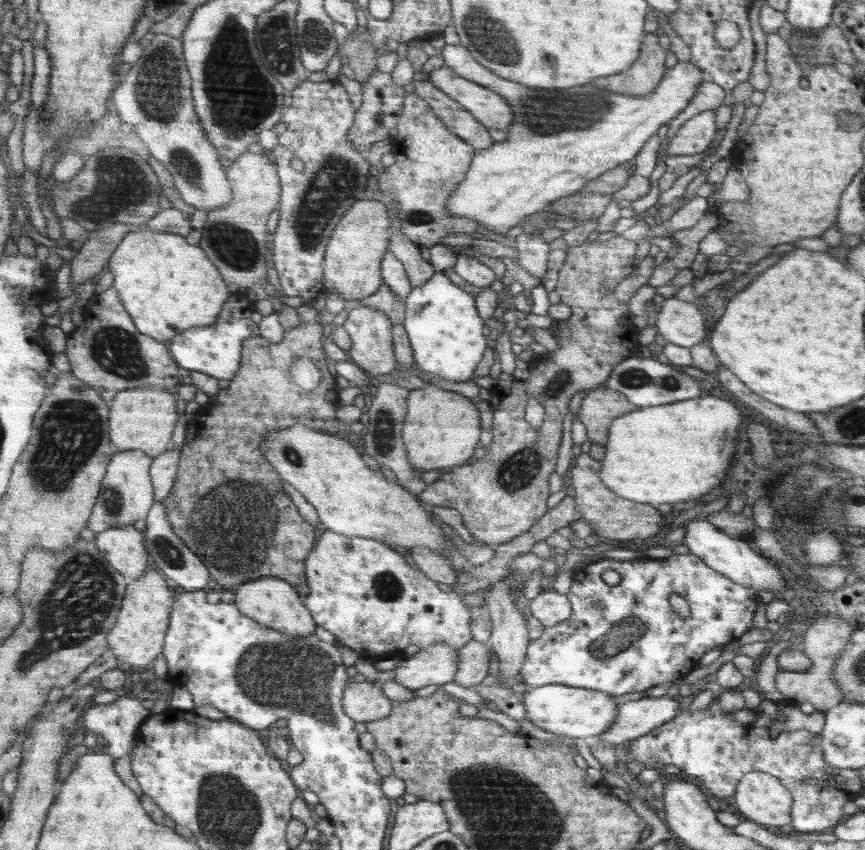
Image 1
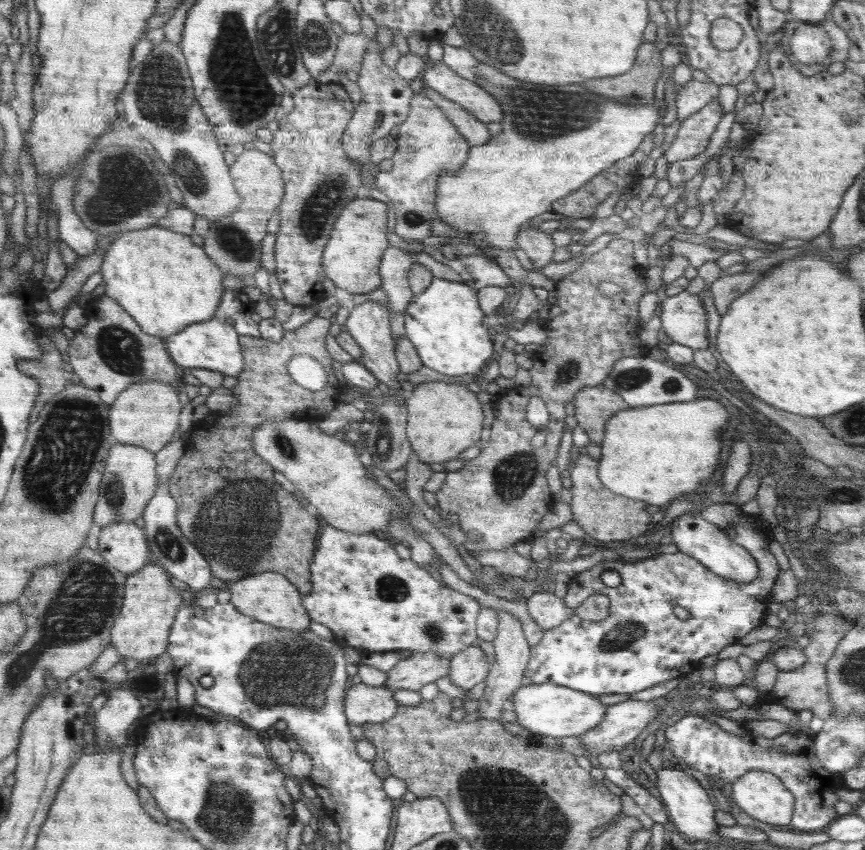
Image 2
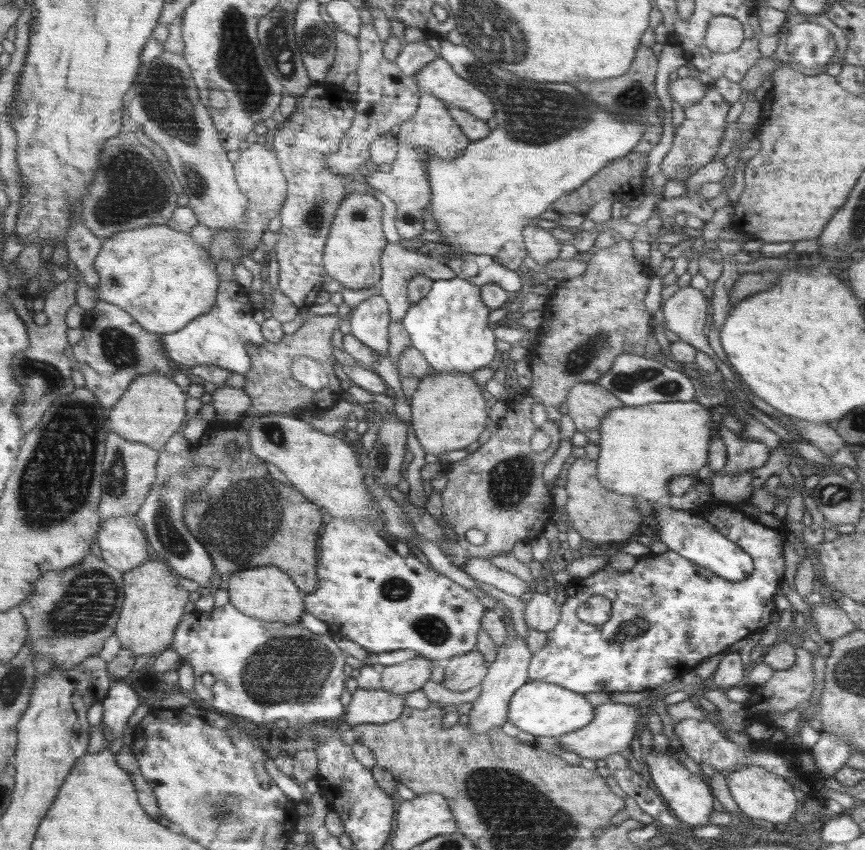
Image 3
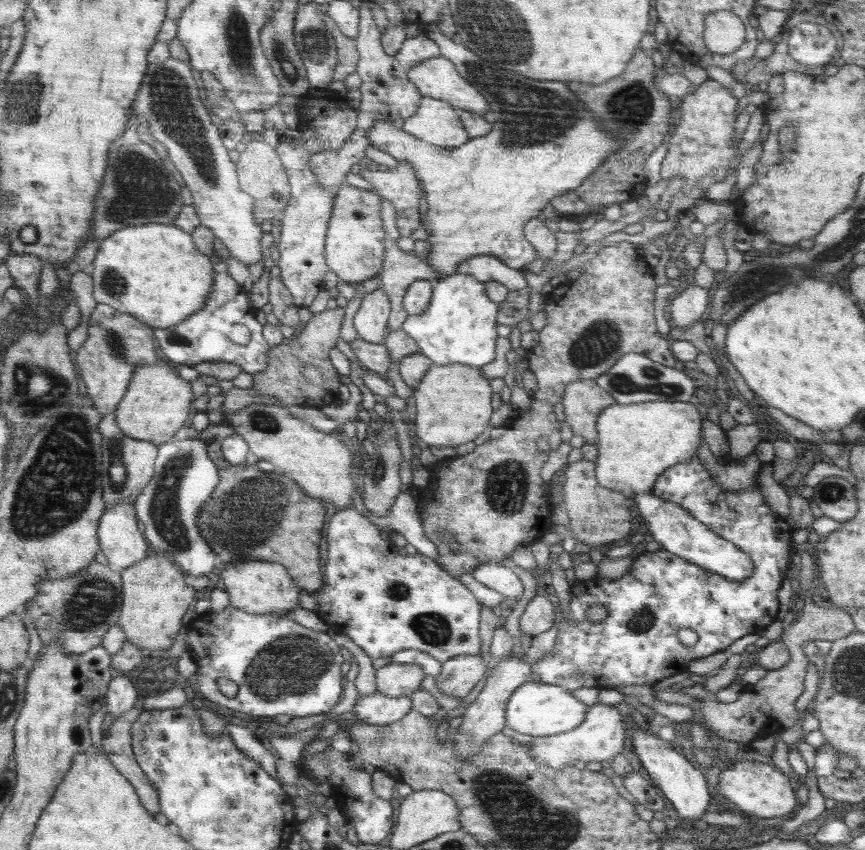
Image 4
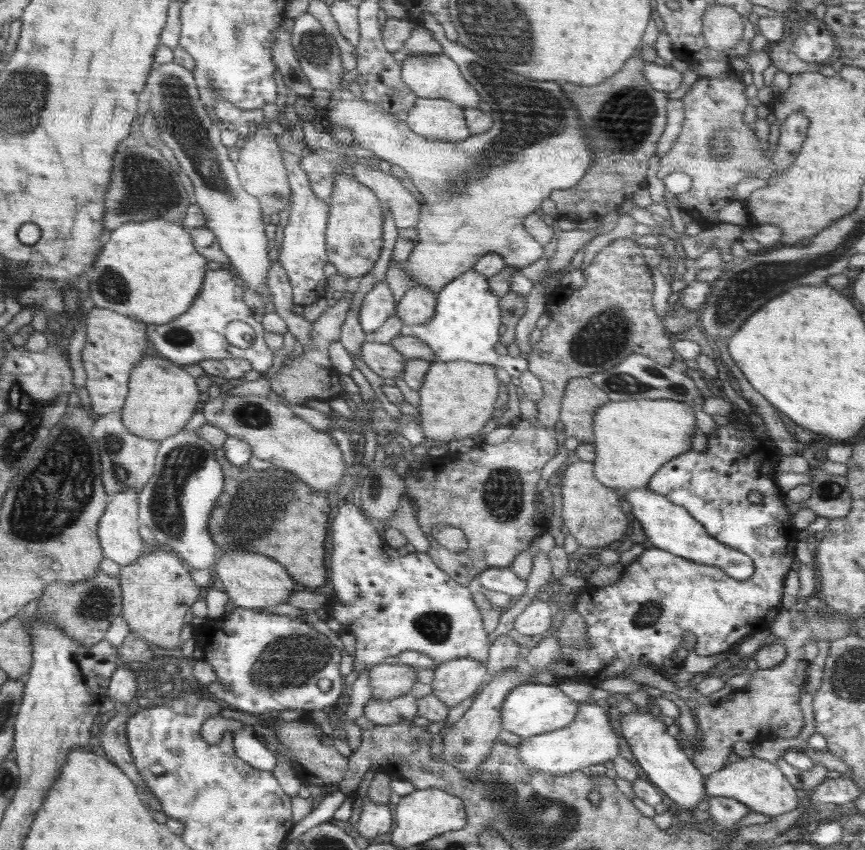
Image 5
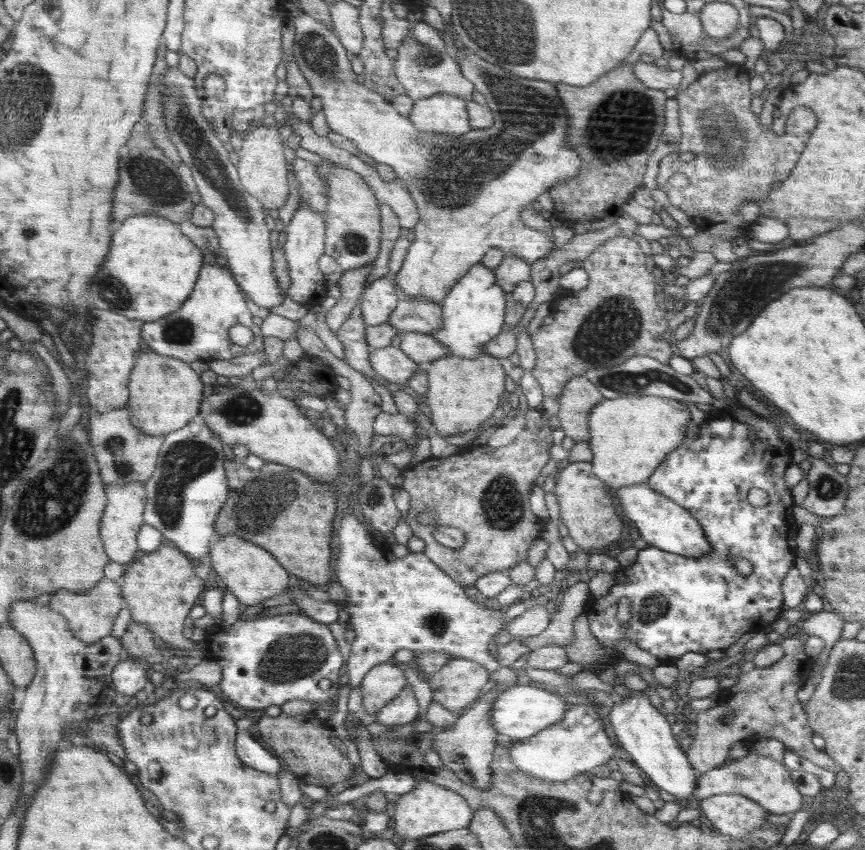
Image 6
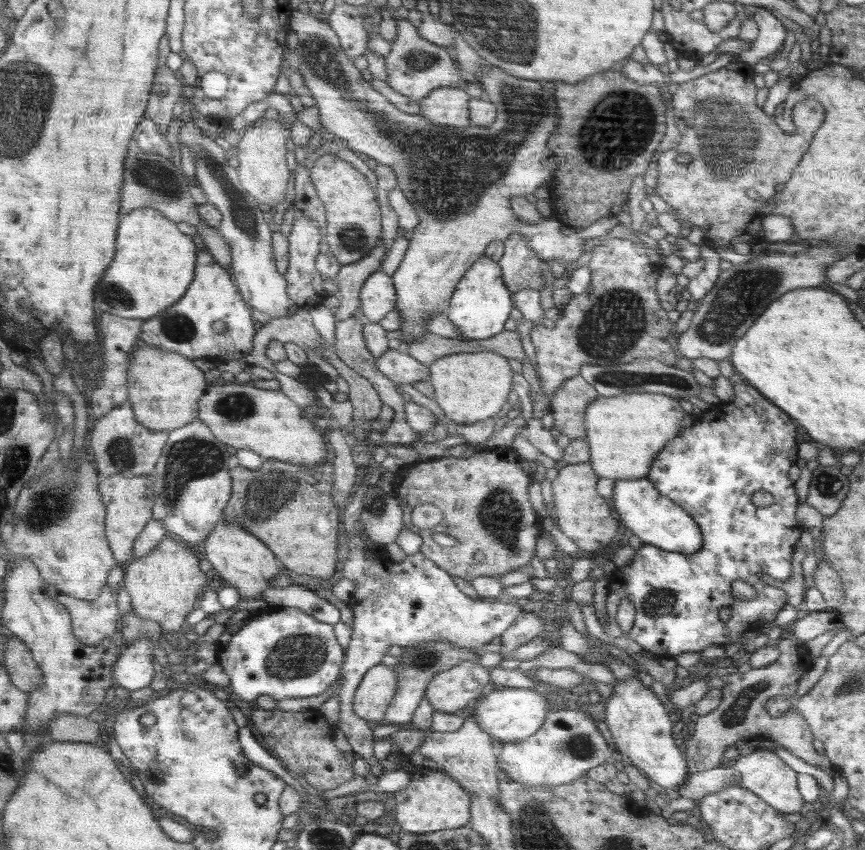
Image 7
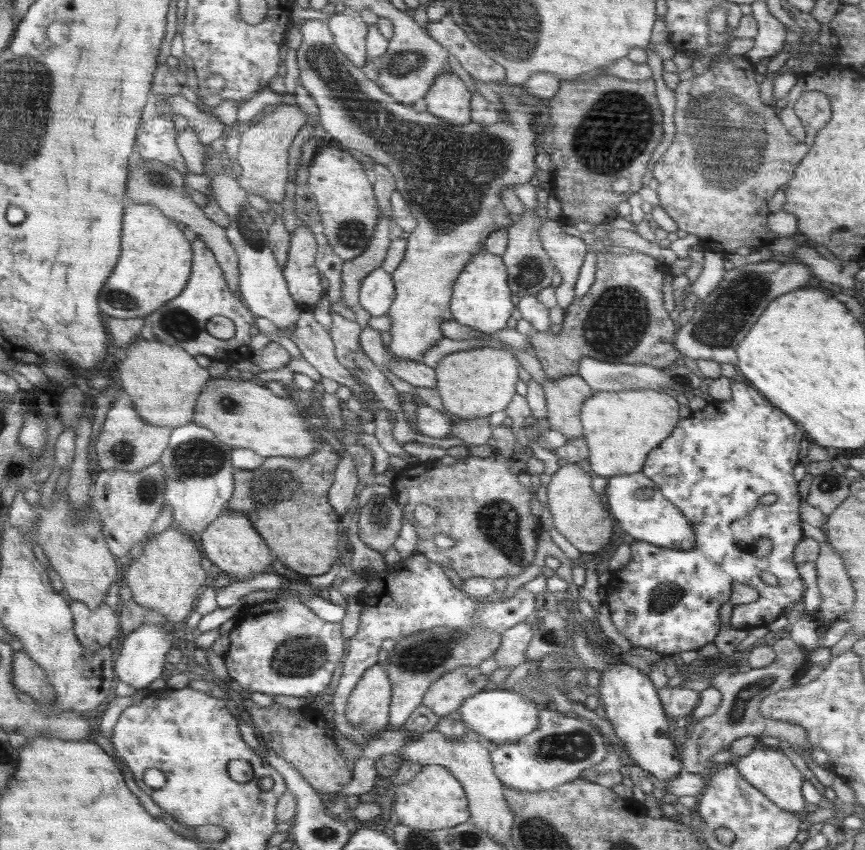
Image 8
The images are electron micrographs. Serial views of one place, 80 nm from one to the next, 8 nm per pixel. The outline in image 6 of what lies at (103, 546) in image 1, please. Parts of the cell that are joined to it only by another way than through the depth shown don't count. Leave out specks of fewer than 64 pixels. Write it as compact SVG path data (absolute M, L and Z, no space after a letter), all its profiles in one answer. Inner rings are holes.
M129 482L109 484L107 490L107 509L103 514L100 534L102 535L103 545L106 547L107 555L111 562L115 562L125 567L132 564L132 560L138 554L136 546L136 534L142 526L142 514L147 505L147 490L143 482Z

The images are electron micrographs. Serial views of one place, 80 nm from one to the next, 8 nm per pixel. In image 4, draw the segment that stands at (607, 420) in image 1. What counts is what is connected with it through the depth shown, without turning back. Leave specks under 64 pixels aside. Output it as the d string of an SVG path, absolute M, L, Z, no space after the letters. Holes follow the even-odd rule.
M595 379L571 382L561 403L572 434L581 436L585 443L592 445L599 442L597 422L600 414L609 406L618 404L616 398L608 394Z

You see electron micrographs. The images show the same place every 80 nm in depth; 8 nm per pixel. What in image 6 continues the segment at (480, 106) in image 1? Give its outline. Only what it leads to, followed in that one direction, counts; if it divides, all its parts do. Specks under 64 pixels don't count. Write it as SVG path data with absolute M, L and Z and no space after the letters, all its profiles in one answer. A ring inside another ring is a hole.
M410 35L401 40L397 48L397 55L392 59L394 74L412 101L421 101L424 98L436 96L436 94L450 94L466 102L472 100L475 92L474 84L463 75L459 64L447 52L441 53L423 45Z

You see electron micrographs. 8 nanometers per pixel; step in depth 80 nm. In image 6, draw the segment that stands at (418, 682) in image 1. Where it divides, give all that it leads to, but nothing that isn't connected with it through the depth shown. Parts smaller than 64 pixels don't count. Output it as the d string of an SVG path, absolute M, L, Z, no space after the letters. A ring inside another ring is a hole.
M392 662L375 666L361 681L362 709L373 717L378 715L406 686L404 672Z

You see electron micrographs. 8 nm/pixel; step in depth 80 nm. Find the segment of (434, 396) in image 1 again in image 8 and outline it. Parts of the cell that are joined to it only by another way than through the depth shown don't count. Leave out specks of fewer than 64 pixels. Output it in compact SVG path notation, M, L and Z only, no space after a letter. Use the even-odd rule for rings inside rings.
M482 347L447 354L434 368L437 378L436 390L440 393L448 413L460 419L488 416L504 411L516 394L519 360L510 351Z

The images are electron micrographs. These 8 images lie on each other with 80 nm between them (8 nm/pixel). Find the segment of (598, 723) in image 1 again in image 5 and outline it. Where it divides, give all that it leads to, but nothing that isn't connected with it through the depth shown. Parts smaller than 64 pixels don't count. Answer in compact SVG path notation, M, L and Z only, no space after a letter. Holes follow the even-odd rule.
M526 682L512 689L503 704L503 729L517 734L522 740L570 725L581 705L565 695L558 685Z

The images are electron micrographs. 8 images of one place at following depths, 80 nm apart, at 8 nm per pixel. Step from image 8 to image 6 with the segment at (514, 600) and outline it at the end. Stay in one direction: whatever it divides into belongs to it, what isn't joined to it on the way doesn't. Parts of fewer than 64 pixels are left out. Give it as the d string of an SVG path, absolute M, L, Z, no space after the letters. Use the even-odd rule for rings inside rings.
M348 506L344 510L340 528L336 530L340 544L337 545L338 556L334 581L334 584L340 583L347 590L344 610L348 612L349 620L354 626L352 630L355 632L355 639L350 643L348 664L345 666L345 681L350 683L351 689L360 685L364 676L372 668L382 665L382 662L391 662L394 652L401 648L420 652L448 653L454 659L469 658L483 664L491 671L493 684L504 684L507 688L512 687L513 684L514 686L521 684L521 671L503 667L488 650L492 637L503 630L506 606L483 607L474 602L464 592L464 587L459 582L440 570L423 552L408 553L401 558L394 558L390 554L386 556L378 546L374 546L368 528L354 514L348 514L347 510L354 509ZM348 714L344 721L345 728L353 726L356 732L357 749L360 755L360 764L367 775L371 778L380 778L387 773L390 768L387 764L377 755L373 749L371 741L371 734L366 730L365 725L360 722L359 718L354 718Z

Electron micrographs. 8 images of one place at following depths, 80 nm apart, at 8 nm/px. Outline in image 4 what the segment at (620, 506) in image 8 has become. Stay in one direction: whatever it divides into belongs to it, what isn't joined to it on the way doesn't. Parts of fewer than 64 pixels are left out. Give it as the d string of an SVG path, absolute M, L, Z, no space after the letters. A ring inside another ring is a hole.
M635 494L633 499L638 514L644 518L652 538L661 548L702 566L708 571L720 574L722 578L732 581L748 579L755 573L754 560L746 551L740 550L735 543L728 542L722 535L716 534L706 523L700 522L694 515L675 503L667 502L653 494Z

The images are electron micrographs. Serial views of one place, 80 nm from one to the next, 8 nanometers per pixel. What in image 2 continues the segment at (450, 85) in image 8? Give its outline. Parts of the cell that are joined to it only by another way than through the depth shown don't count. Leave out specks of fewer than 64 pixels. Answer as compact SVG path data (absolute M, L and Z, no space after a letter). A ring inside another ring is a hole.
M414 94L410 101L410 112L406 120L398 125L398 135L395 138L397 142L396 152L393 154L393 167L389 172L379 171L374 180L374 186L386 194L395 208L396 214L396 232L395 234L407 241L422 241L432 236L430 222L432 220L440 220L436 206L438 204L438 182L444 173L456 173L458 169L462 169L470 154L472 146L456 130L455 123L436 106L426 95Z

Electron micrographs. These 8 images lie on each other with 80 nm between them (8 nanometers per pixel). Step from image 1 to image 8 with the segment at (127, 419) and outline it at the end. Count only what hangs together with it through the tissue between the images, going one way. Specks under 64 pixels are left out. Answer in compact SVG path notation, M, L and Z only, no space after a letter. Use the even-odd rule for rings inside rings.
M138 338L116 363L116 373L122 380L123 392L134 399L135 409L152 426L176 428L192 423L196 398L203 392L210 371L196 364L194 357L180 346L170 346Z

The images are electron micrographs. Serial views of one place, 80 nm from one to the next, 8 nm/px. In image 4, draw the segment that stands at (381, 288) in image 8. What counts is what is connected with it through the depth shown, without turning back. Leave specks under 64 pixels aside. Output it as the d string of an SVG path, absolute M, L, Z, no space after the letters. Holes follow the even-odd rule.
M381 288L367 294L354 315L353 323L362 340L369 343L384 344L387 320L391 313L390 299Z

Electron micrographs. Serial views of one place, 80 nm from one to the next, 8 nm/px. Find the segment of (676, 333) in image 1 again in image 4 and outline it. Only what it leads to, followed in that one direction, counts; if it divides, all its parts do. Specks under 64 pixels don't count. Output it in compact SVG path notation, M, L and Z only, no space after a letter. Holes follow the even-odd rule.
M696 284L689 285L680 293L676 293L668 304L670 308L670 324L672 327L689 327L701 322L702 314L708 305L708 289Z

